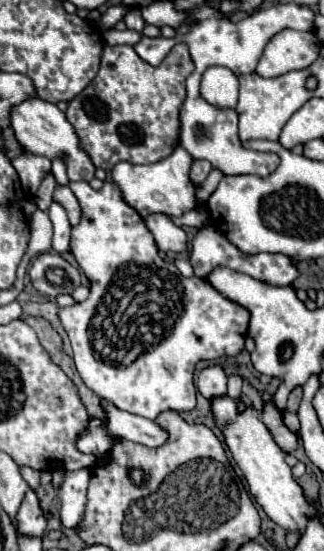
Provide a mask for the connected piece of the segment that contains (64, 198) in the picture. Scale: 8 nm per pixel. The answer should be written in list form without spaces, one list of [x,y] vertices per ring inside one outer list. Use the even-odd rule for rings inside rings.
[[[58,186],[58,188],[54,190],[54,200],[56,200],[56,202],[60,202],[60,204],[66,208],[68,218],[70,218],[70,224],[72,224],[72,226],[76,226],[76,224],[80,222],[82,212],[80,212],[78,200],[76,200],[76,196],[72,194],[72,190],[70,190],[68,186]]]

